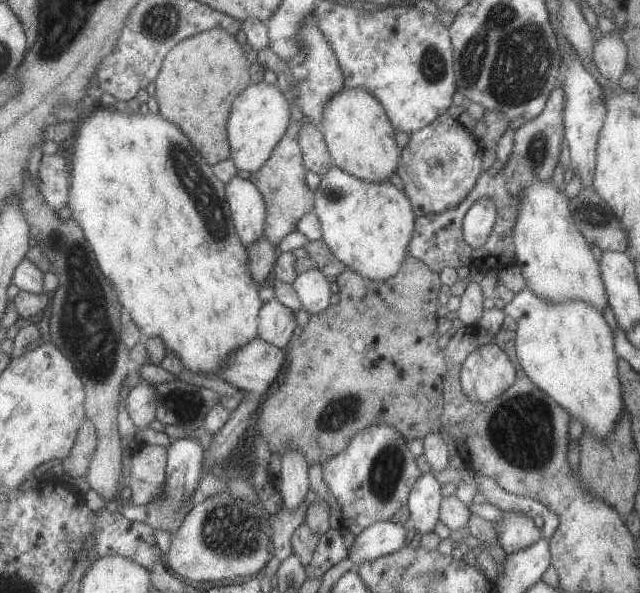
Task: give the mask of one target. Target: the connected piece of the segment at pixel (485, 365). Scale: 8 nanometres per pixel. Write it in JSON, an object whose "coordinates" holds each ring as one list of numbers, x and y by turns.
{"coordinates":[[485,343,465,357,458,383,468,399,486,403,501,395,515,381,515,369,505,353]]}

